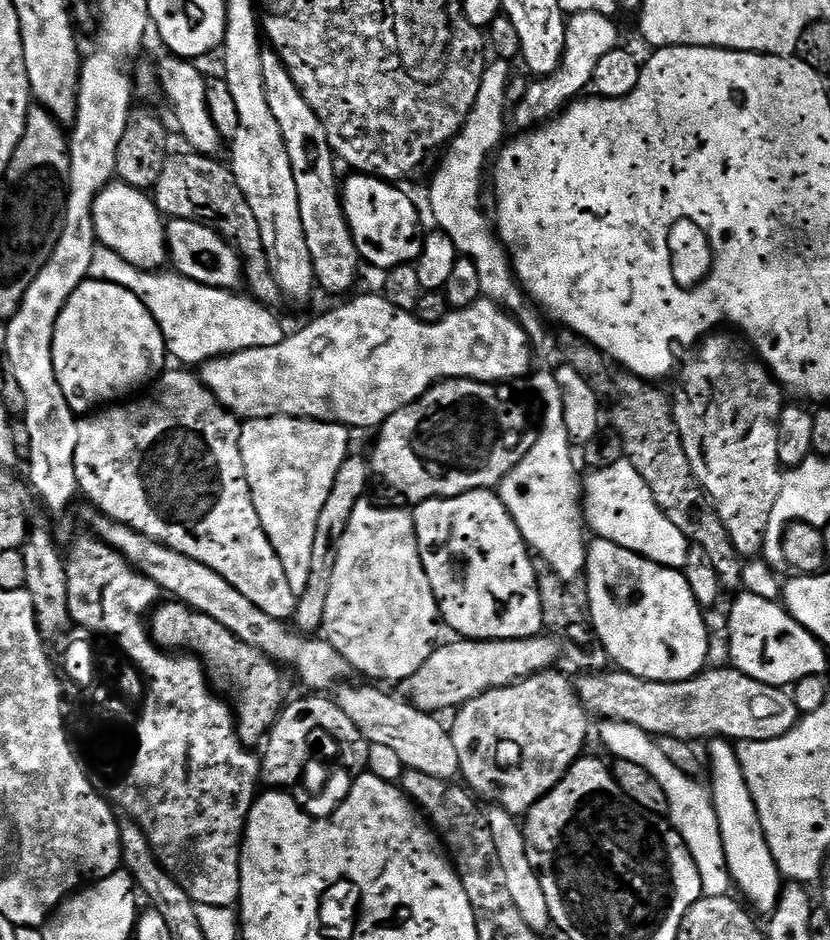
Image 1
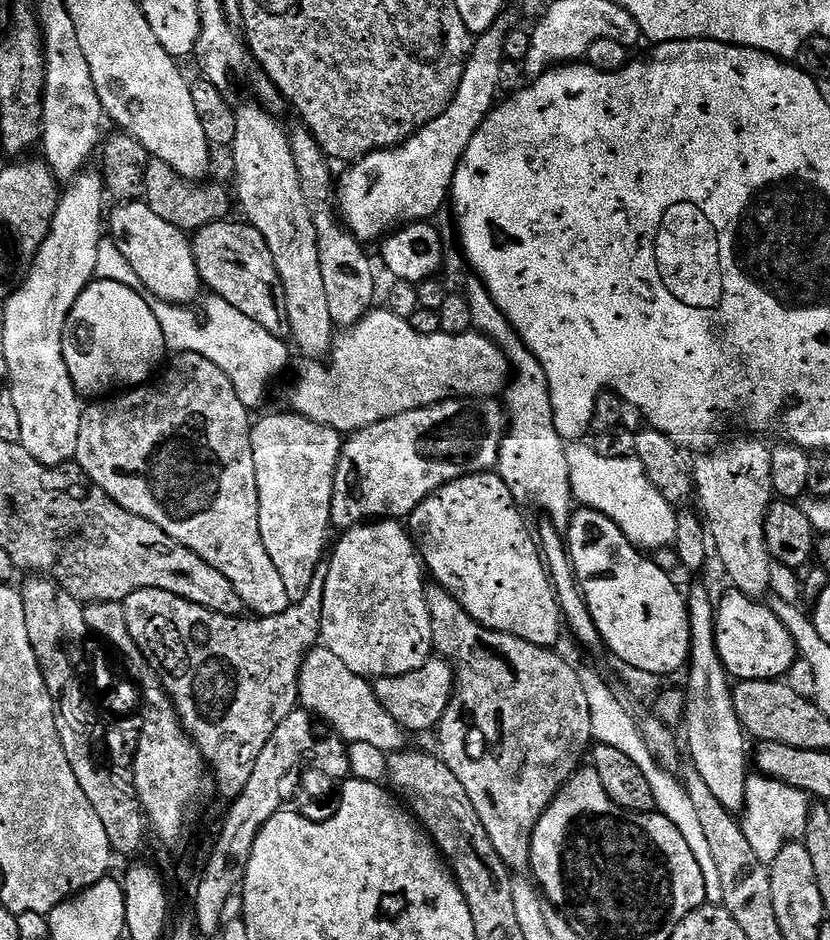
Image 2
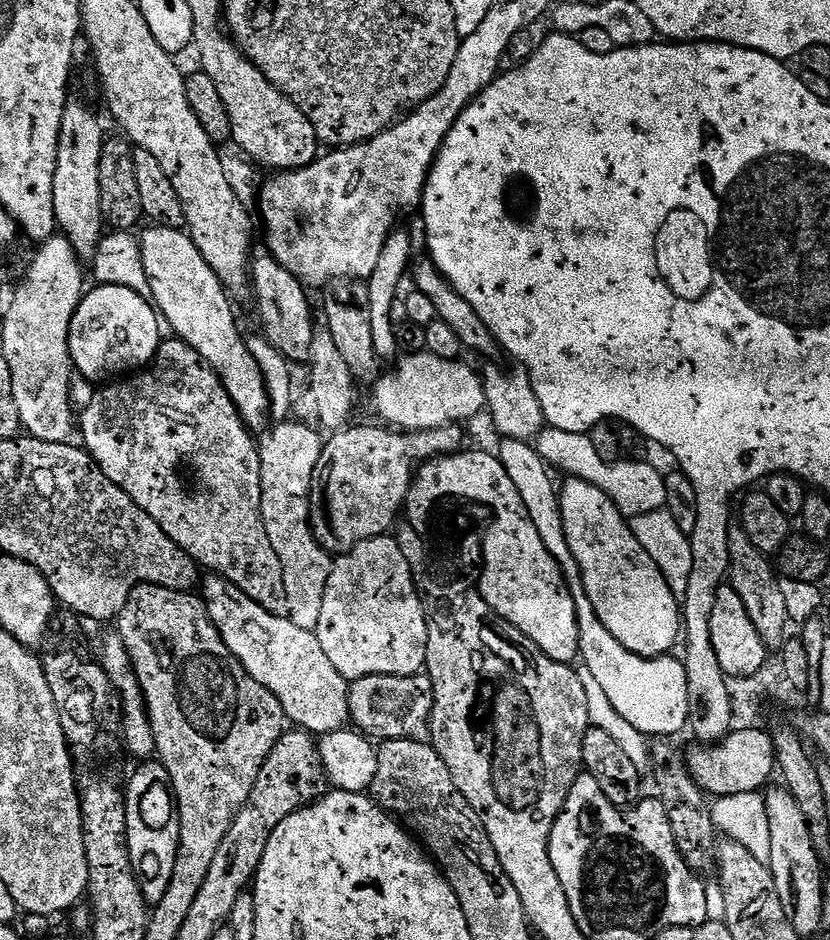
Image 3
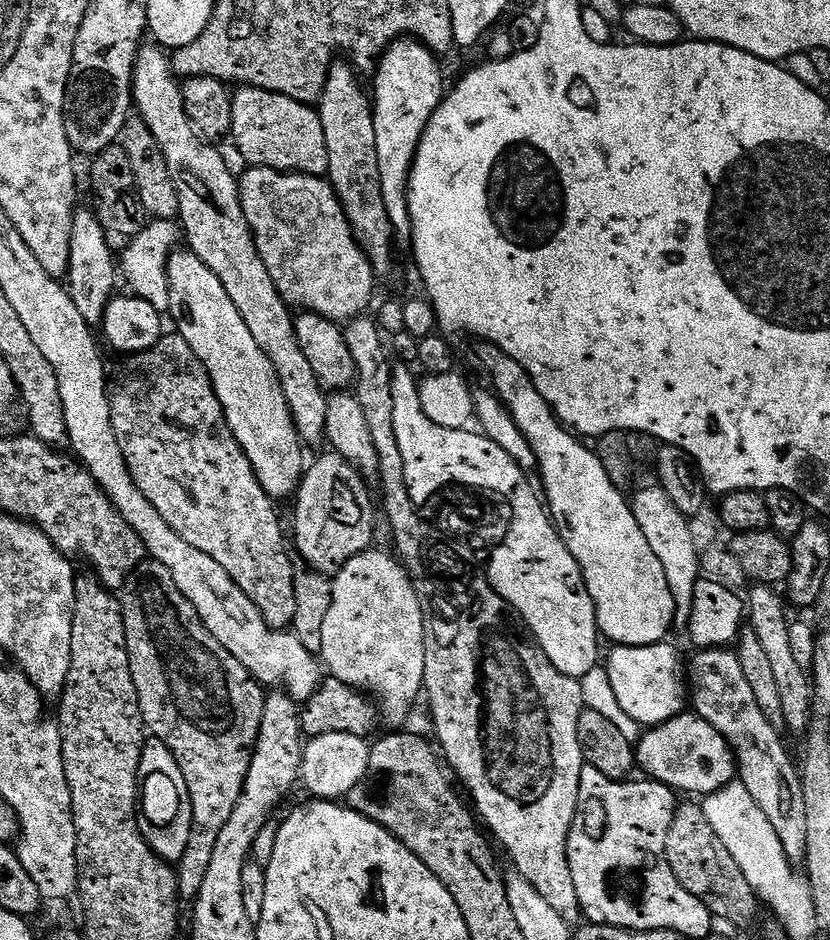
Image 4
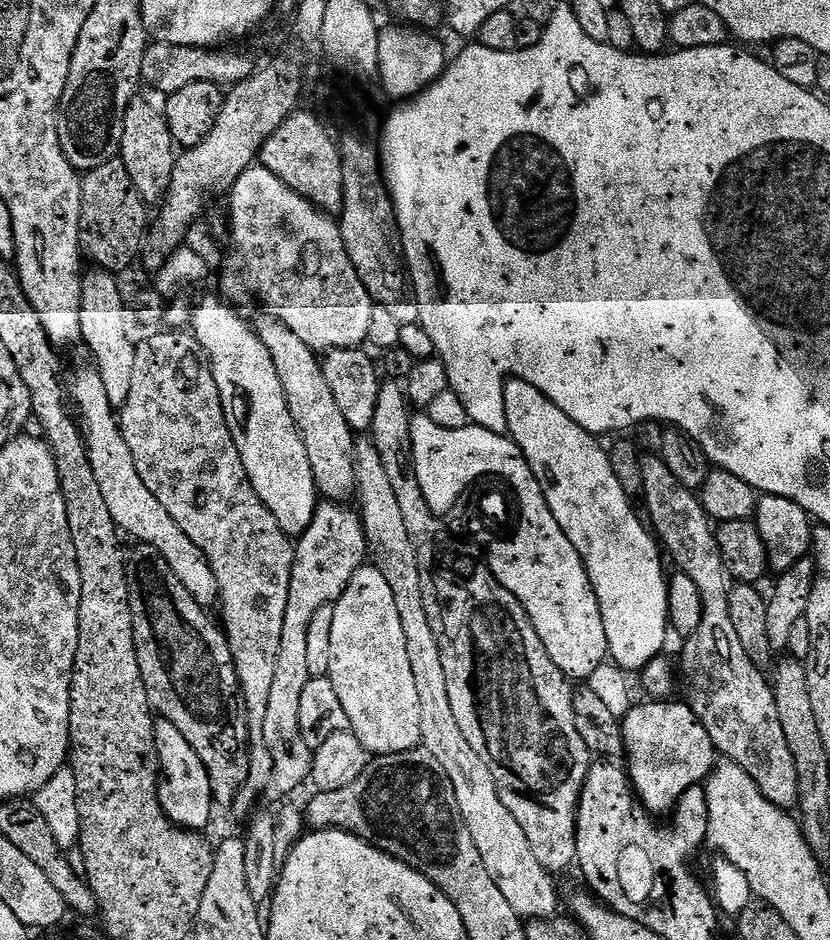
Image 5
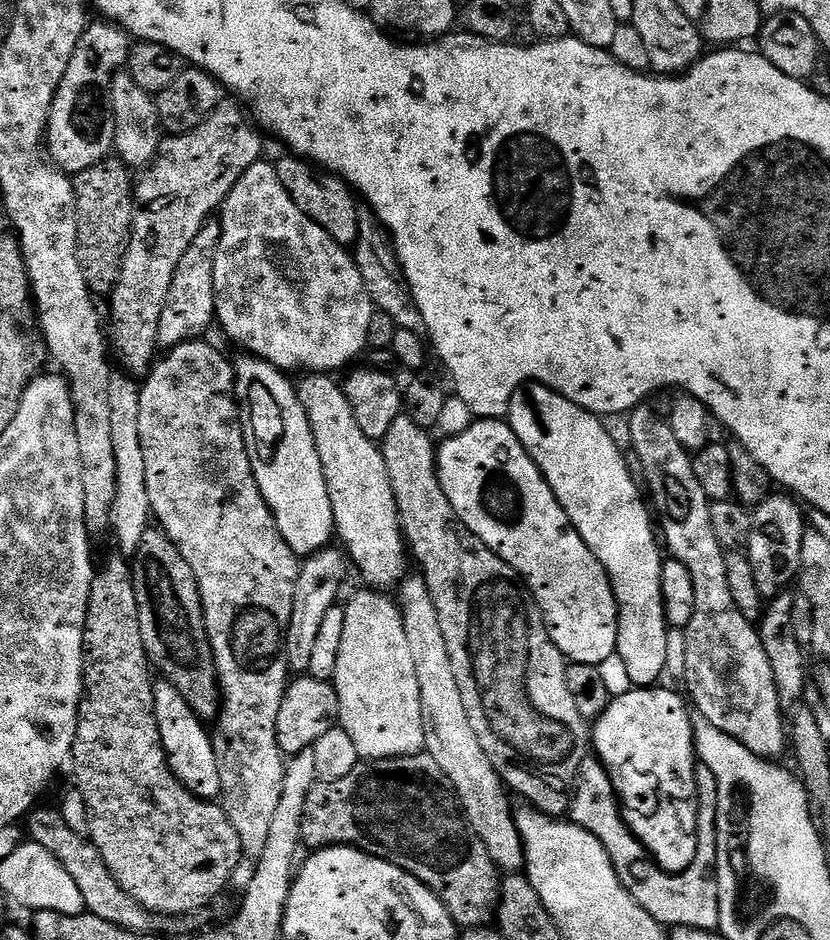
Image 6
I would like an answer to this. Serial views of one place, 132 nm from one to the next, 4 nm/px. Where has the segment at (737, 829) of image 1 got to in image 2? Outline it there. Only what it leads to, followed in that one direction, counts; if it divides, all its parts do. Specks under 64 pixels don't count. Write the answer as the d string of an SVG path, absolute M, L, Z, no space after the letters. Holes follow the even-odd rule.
M696 584L687 589L688 621L690 622L690 654L686 665L688 688L684 697L684 719L682 729L688 735L686 752L690 763L702 774L706 787L714 793L714 798L726 806L733 814L744 811L746 786L750 775L750 748L744 745L746 733L740 725L738 714L734 710L732 697L733 685L728 672L724 669L722 658L716 645L716 604L714 596L702 585Z

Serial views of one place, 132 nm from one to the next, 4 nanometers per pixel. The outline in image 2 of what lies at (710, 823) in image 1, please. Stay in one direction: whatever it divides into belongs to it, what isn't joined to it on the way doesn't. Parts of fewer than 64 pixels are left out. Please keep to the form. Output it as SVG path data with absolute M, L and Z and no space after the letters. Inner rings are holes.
M592 668L579 669L582 690L586 694L586 702L590 702L590 726L592 727L592 738L597 745L605 744L612 746L615 750L626 754L635 765L642 770L647 782L656 799L655 811L661 812L674 826L678 826L678 834L686 838L686 846L690 846L690 851L694 853L694 858L698 858L698 866L702 866L702 878L706 881L707 903L720 904L720 883L718 874L714 866L714 858L710 854L710 845L706 842L706 834L702 834L702 826L698 823L698 813L694 811L694 806L690 806L690 798L686 794L683 783L673 773L667 772L660 767L660 763L650 754L642 734L638 734L638 726L630 722L630 717L618 706L617 699L610 694L607 682L603 675L596 673Z

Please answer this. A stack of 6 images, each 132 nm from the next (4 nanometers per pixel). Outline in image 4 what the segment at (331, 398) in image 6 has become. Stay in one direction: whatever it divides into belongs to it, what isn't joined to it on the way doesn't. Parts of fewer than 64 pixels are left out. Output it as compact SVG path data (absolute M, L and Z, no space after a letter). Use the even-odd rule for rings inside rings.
M155 42L145 43L136 56L136 65L132 74L132 99L135 111L140 119L146 122L146 126L150 126L150 134L154 134L154 142L158 142L166 158L170 178L174 178L174 186L178 190L178 206L180 207L178 220L182 225L183 239L186 244L188 240L187 247L190 251L198 258L202 258L202 262L210 266L210 270L214 270L218 282L226 286L226 294L230 294L230 302L234 302L238 314L242 314L242 322L246 322L250 334L254 334L254 342L258 342L258 346L262 346L262 354L270 358L278 374L278 382L282 382L282 394L286 394L286 402L292 411L296 432L300 435L301 441L308 446L320 443L323 445L326 440L324 427L328 409L326 389L318 382L314 369L310 367L310 362L306 359L306 354L302 354L302 346L298 346L293 309L278 294L278 286L274 286L274 278L270 278L270 270L266 270L266 262L262 262L258 254L258 246L246 222L246 214L242 210L237 177L235 175L232 177L232 172L228 169L223 154L216 149L219 147L205 140L190 122L182 102L180 86L181 81L172 72L169 53Z

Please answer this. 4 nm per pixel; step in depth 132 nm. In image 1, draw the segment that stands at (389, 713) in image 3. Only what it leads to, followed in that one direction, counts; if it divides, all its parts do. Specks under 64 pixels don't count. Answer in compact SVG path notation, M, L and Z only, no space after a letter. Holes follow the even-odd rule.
M548 634L522 638L521 640L466 640L463 638L452 638L449 644L437 643L435 650L410 674L410 678L399 681L399 695L420 711L444 714L451 713L464 707L466 702L478 698L495 688L504 688L508 684L516 684L525 680L528 676L537 676L539 672L551 669L556 659L562 656L561 643L558 639Z

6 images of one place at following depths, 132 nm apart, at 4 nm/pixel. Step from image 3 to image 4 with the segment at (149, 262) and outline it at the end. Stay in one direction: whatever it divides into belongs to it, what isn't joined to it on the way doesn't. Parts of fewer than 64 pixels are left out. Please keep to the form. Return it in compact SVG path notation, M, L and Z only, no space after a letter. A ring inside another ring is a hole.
M177 250L168 257L168 312L176 323L175 331L188 343L190 350L194 350L202 366L206 366L218 394L218 402L222 402L226 422L234 438L238 438L246 458L250 458L250 466L254 466L254 474L262 490L266 490L273 501L281 502L287 496L289 499L299 488L300 477L306 471L306 448L296 432L296 423L286 402L286 394L282 394L282 382L278 382L278 374L270 358L262 354L262 346L254 342L254 334L250 334L246 322L242 322L242 314L238 314L234 302L230 302L226 286L222 286L214 270L210 270L210 266L206 266L202 258L198 258L190 250Z

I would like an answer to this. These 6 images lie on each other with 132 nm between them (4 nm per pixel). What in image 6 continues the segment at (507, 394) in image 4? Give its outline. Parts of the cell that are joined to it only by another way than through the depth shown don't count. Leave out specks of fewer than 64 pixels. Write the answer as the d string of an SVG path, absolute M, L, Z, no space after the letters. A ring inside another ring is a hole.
M529 382L517 388L516 393L512 395L506 420L512 425L513 434L518 438L518 442L522 442L529 458L540 468L541 474L552 487L553 494L566 510L570 522L578 530L586 546L590 546L598 562L602 562L608 581L612 583L618 609L616 650L620 661L624 663L623 675L627 683L629 680L629 685L637 688L653 687L659 681L656 679L665 675L666 640L670 629L666 623L666 605L662 579L660 580L661 545L658 543L653 513L646 500L644 505L644 500L640 497L641 485L630 474L625 453L620 453L615 438L604 429L605 421L601 417L579 408L574 401L559 396L545 384Z

